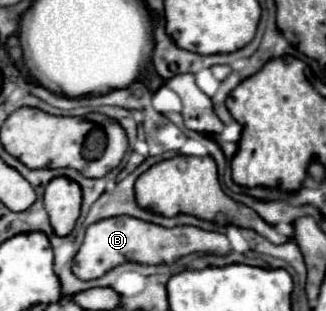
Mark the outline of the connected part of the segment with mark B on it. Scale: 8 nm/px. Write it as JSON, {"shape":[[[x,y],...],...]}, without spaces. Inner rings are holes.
{"shape":[[[109,217],[105,221],[97,221],[87,227],[81,249],[77,251],[73,261],[73,273],[79,279],[99,279],[107,271],[111,271],[113,267],[125,261],[135,261],[145,265],[173,263],[179,257],[189,255],[193,251],[225,255],[231,251],[231,245],[223,233],[203,231],[191,225],[179,225],[179,227],[167,229],[161,225],[153,225],[149,221],[141,221],[137,217]]]}

